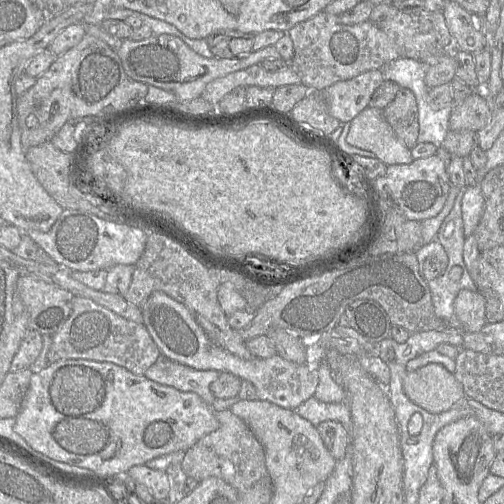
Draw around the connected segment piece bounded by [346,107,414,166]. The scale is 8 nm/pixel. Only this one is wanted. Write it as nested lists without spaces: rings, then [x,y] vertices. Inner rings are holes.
[[[367,107],[351,121],[347,143],[371,151],[387,166],[413,162],[411,150],[394,134],[383,109]]]

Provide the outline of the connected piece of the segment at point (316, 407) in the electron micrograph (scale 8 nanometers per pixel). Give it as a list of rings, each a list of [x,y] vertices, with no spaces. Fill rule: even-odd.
[[[310,397],[294,411],[302,418],[308,420],[315,427],[327,420],[334,420],[342,424],[348,434],[348,443],[353,444],[353,424],[350,417],[350,409],[346,401],[339,403],[324,403]]]

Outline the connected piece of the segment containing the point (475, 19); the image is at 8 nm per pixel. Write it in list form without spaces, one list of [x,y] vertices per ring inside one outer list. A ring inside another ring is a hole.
[[[446,1],[443,14],[452,36],[453,50],[474,54],[487,48],[484,16],[470,13],[453,1]]]

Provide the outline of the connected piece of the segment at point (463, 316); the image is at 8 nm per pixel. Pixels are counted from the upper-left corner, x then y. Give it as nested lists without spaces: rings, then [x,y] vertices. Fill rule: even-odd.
[[[462,289],[454,300],[462,332],[479,332],[486,322],[486,300],[478,291]]]

